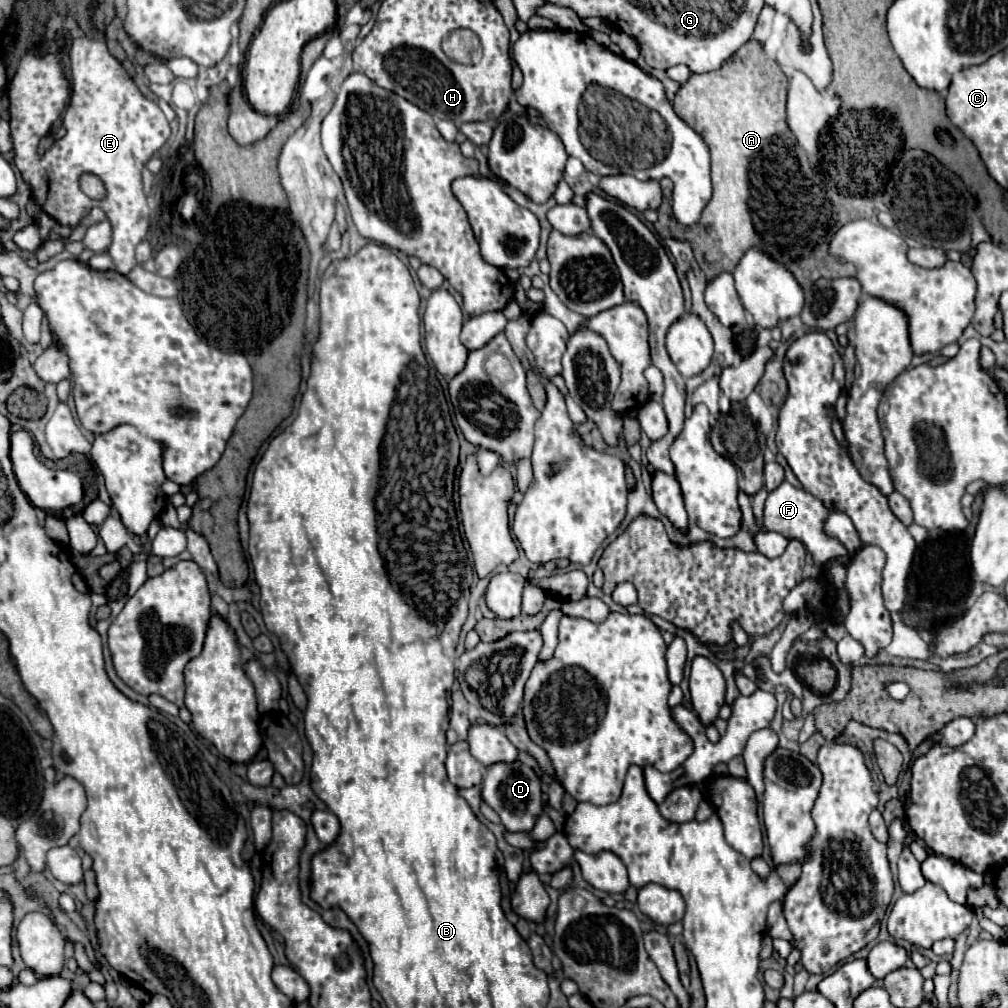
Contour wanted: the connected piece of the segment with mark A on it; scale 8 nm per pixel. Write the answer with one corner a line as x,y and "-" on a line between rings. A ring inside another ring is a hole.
751,39
741,49
737,49
719,69
691,75
675,95
675,113
709,145
713,197
695,225
669,229
669,179
663,179
663,203
657,209
659,219
655,227
661,237
667,237
669,233
673,239
691,243
695,259
707,279
713,279
713,275
719,275
721,271
733,271
743,253
753,245
781,259
781,263
793,271
803,289
809,289
819,277
855,275
855,267
851,263
829,253
829,243
845,223
863,217
863,197
843,197
841,193
831,195
833,187
829,187
825,181
813,181
815,171
805,157
799,157
795,135
787,125
787,89
789,79
777,61
765,53
759,41

